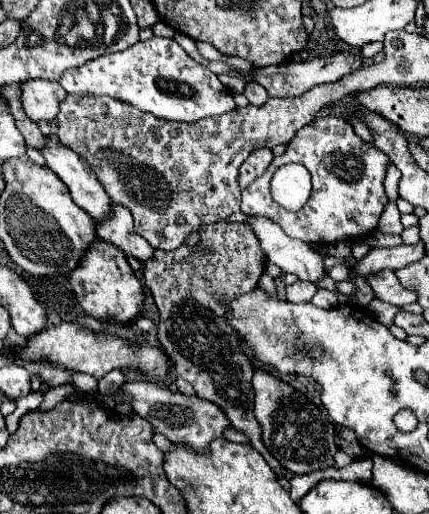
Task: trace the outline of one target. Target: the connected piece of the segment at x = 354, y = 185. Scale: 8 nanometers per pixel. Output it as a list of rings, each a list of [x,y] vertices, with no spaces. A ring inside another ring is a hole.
[[[324,116],[300,128],[288,150],[274,158],[268,170],[242,192],[242,212],[276,220],[286,236],[306,244],[334,244],[348,238],[358,238],[376,230],[380,214],[388,202],[384,192],[384,176],[390,158],[374,144],[364,142],[344,118]],[[282,164],[302,164],[312,174],[312,196],[300,212],[288,212],[270,196],[270,178]]]

